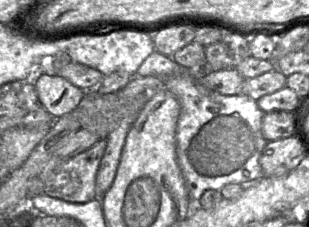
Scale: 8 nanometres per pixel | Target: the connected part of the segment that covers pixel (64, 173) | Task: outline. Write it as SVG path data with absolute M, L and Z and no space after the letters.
M100 139L90 149L65 162L46 183L43 195L77 204L96 199L96 174L106 147L106 139Z

